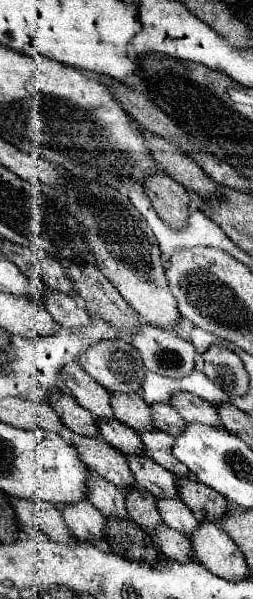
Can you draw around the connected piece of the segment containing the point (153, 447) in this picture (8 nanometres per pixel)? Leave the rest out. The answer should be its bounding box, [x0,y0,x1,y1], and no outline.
[138,431,190,477]

